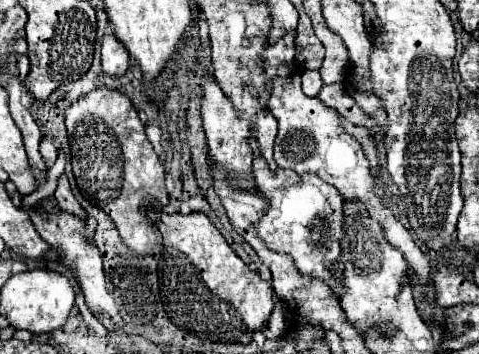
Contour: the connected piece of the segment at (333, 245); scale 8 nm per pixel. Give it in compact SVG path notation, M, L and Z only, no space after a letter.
M251 134L251 148L255 154L253 174L257 182L257 192L267 200L265 214L253 224L257 236L267 244L269 250L289 254L303 276L323 280L335 294L341 298L345 286L337 276L331 274L331 266L341 262L341 238L345 234L345 216L343 216L343 198L335 188L323 182L319 176L295 174L291 170L279 168L277 174L271 174L267 162L263 160L257 142Z

